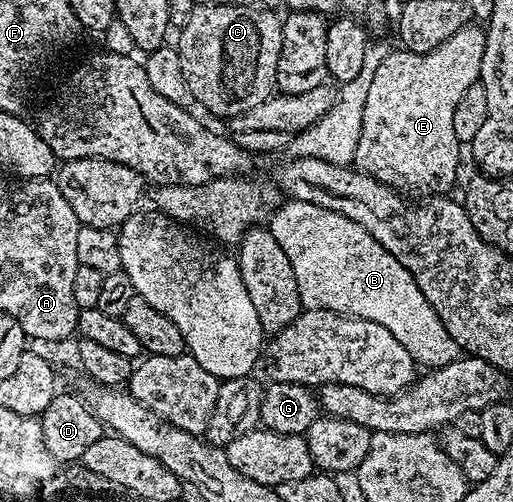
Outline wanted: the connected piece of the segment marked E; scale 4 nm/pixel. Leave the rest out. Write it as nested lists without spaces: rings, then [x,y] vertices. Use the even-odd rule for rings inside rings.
[[[469,24],[464,26],[458,32],[454,32],[454,36],[450,36],[450,40],[446,40],[438,48],[434,48],[425,54],[410,52],[403,48],[393,49],[384,57],[382,64],[378,64],[378,72],[374,72],[374,81],[370,83],[370,92],[366,96],[366,108],[362,112],[362,136],[358,136],[358,150],[354,159],[355,169],[377,178],[382,184],[400,191],[405,196],[444,196],[451,191],[448,189],[456,182],[456,169],[460,166],[460,150],[462,150],[462,143],[458,140],[458,136],[454,136],[454,108],[458,104],[458,100],[462,100],[466,88],[479,83],[482,52],[486,52],[486,33],[481,27],[479,30],[476,26],[479,25]]]

